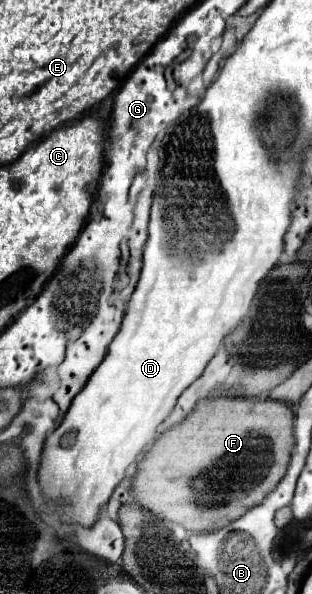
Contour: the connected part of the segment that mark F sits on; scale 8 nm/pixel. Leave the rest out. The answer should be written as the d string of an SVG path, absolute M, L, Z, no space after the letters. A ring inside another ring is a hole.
M215 396L213 400L199 402L181 424L163 432L161 438L155 440L155 444L139 462L139 470L133 478L133 500L149 508L159 518L173 520L187 530L219 530L241 518L245 512L255 508L257 502L271 494L271 490L287 472L293 448L293 412L287 404L277 400L251 402L241 398Z

